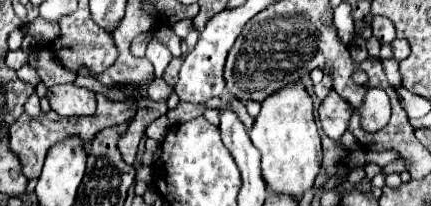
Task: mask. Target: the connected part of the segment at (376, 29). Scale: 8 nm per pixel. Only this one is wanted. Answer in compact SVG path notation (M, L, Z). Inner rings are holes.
M375 16L372 21L373 36L379 39L379 43L391 43L396 38L396 31L393 23L386 17Z

